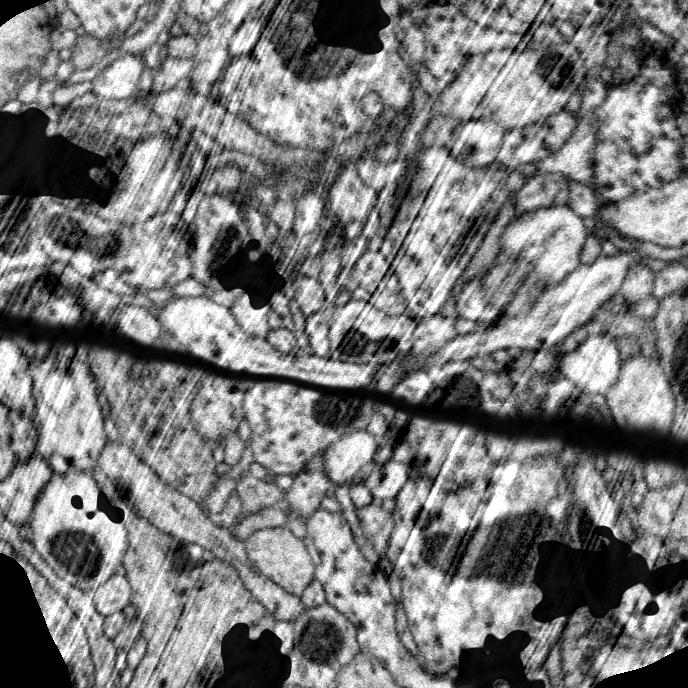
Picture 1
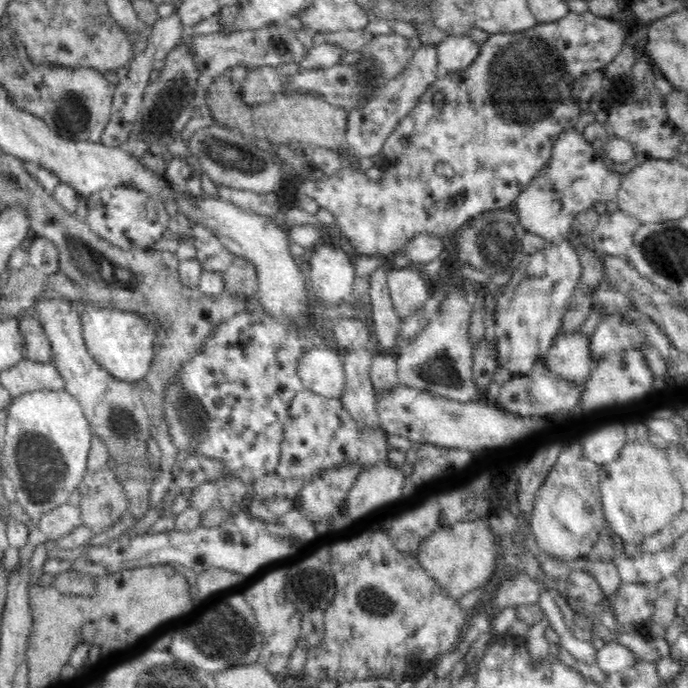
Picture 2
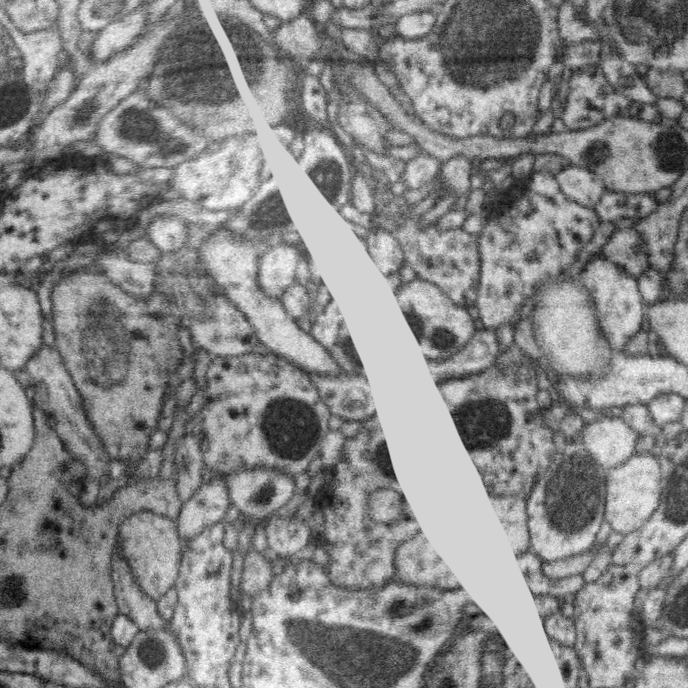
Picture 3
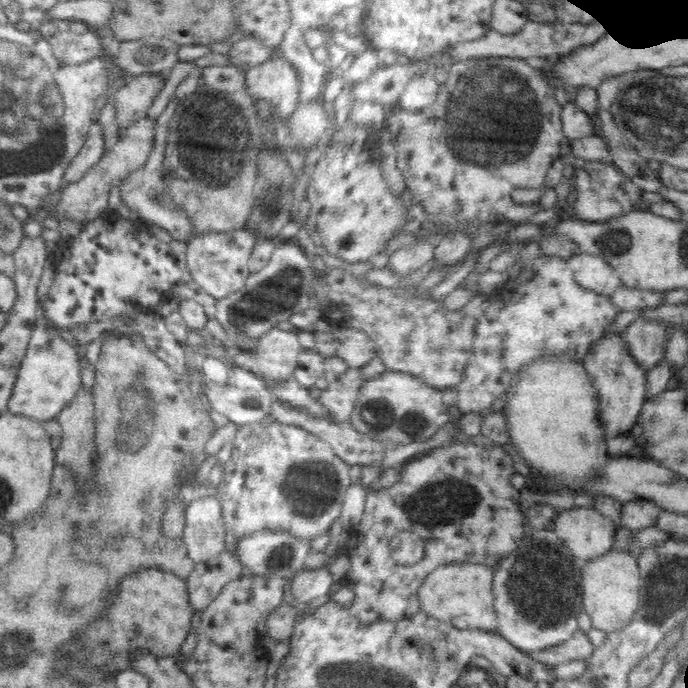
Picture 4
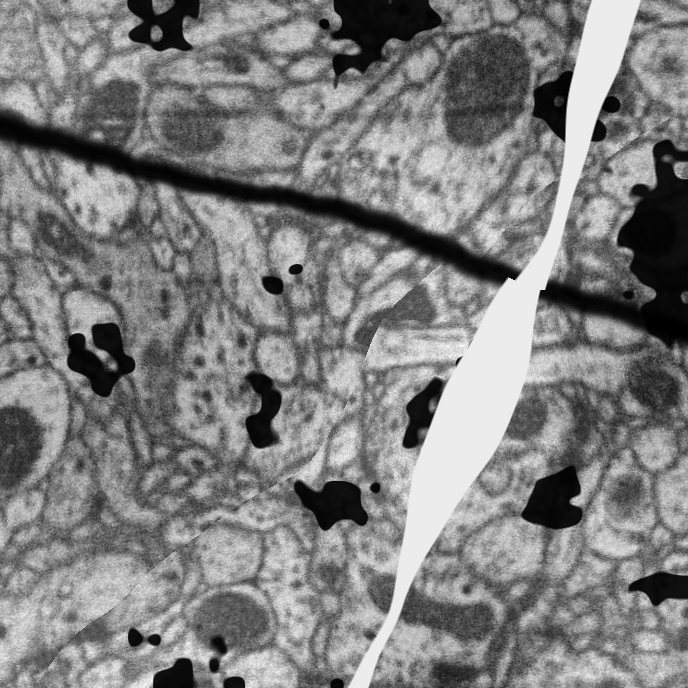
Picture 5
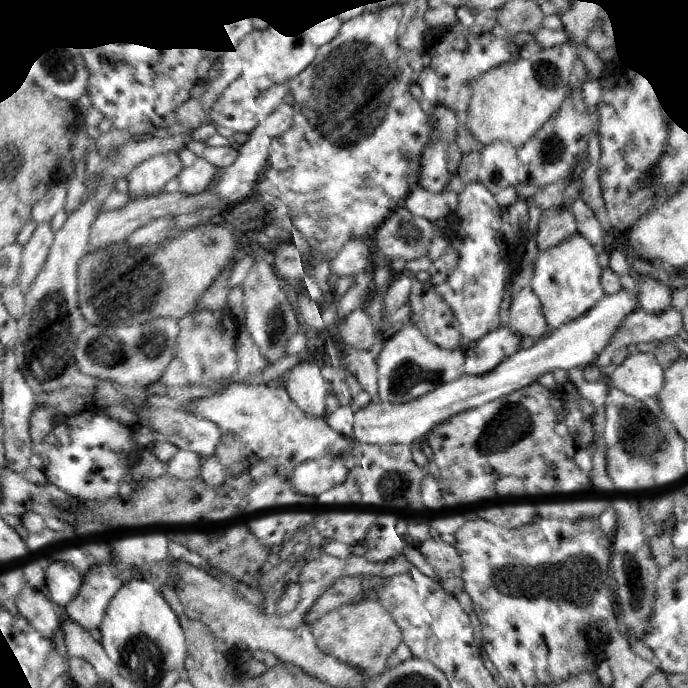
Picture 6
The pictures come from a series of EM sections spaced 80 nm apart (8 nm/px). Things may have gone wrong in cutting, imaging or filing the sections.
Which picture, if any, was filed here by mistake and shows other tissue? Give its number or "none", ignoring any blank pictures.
none

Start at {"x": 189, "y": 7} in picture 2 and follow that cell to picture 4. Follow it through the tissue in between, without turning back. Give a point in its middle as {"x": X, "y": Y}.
{"x": 132, "y": 100}

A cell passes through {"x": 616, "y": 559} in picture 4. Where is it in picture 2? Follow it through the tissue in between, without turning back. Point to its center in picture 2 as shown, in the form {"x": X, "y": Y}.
{"x": 639, "y": 495}

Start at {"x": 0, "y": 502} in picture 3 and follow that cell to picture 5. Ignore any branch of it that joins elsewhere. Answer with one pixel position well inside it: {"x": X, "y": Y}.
{"x": 20, "y": 511}

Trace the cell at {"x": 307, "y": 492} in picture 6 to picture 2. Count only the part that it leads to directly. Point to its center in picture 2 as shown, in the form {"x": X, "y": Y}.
{"x": 321, "y": 371}

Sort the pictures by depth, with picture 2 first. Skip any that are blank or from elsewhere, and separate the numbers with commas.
2, 5, 6, 1, 3, 4

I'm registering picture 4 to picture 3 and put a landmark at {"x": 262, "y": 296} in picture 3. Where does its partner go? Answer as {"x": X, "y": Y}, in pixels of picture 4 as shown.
{"x": 271, "y": 364}

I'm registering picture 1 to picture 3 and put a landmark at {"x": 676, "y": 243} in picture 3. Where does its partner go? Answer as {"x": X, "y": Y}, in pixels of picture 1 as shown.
{"x": 602, "y": 155}

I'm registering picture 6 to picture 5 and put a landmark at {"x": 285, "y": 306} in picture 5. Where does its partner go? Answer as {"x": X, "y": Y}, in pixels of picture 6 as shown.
{"x": 320, "y": 425}

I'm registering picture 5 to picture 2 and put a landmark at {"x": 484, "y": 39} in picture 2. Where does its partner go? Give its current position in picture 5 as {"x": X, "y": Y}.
{"x": 449, "y": 41}

